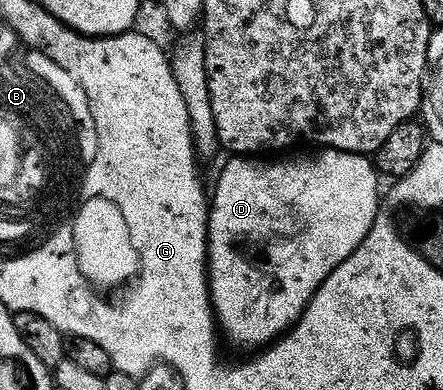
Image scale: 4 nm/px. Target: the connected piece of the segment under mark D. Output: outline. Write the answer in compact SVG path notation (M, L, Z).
M320 147L318 150L311 150L308 156L291 156L288 160L267 160L271 158L231 158L227 165L219 172L219 181L215 184L215 196L210 197L209 211L207 214L207 294L211 297L211 311L215 314L215 322L218 331L232 344L235 348L251 348L250 350L259 350L264 346L276 341L303 313L303 307L313 298L313 294L321 286L321 282L325 282L325 278L329 278L329 274L333 270L337 270L337 266L341 266L341 262L345 262L345 258L349 258L349 254L353 254L353 250L357 250L357 246L361 246L361 242L365 238L365 234L369 234L369 230L373 226L375 217L380 215L379 208L379 180L380 173L377 171L374 163L362 152L342 152L336 148Z

